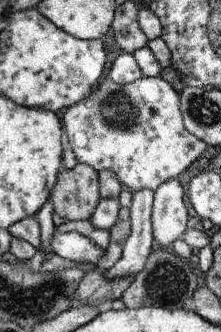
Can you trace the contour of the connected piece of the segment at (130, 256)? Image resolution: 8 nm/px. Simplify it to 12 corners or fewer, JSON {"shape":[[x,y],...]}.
{"shape":[[154,191],[133,193],[131,234],[107,279],[137,275],[155,246]]}

